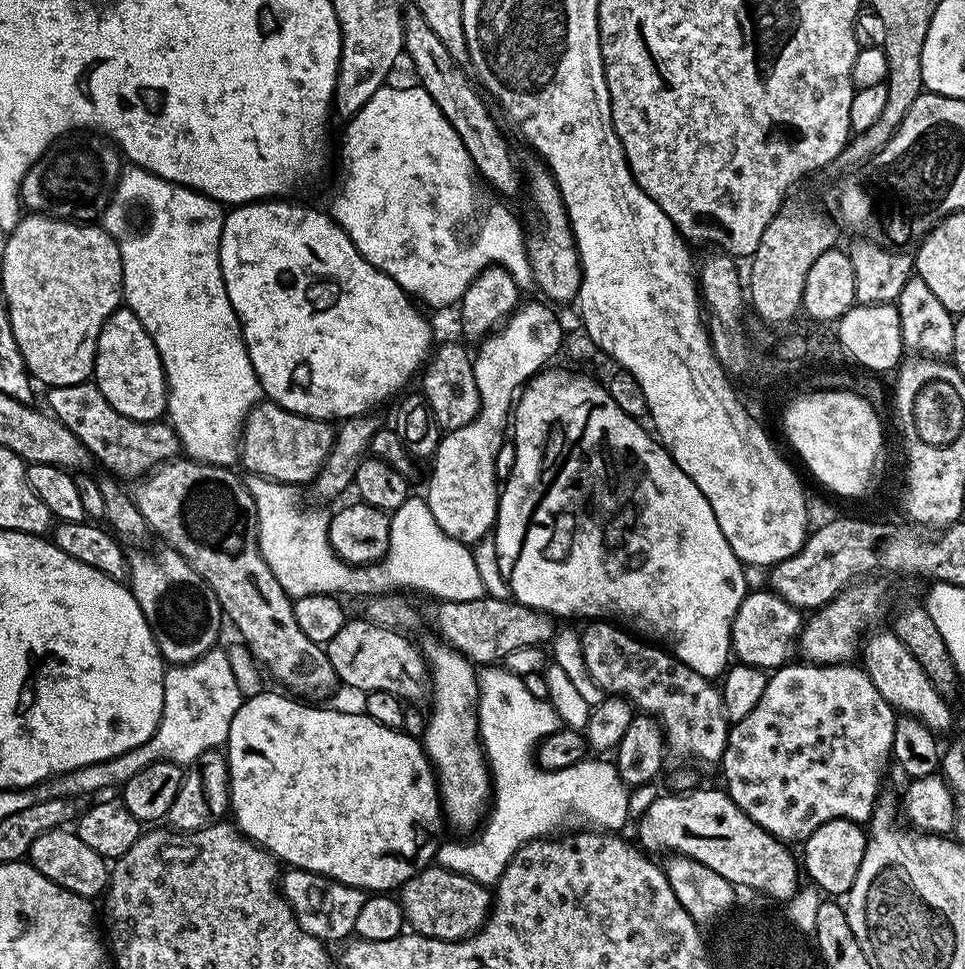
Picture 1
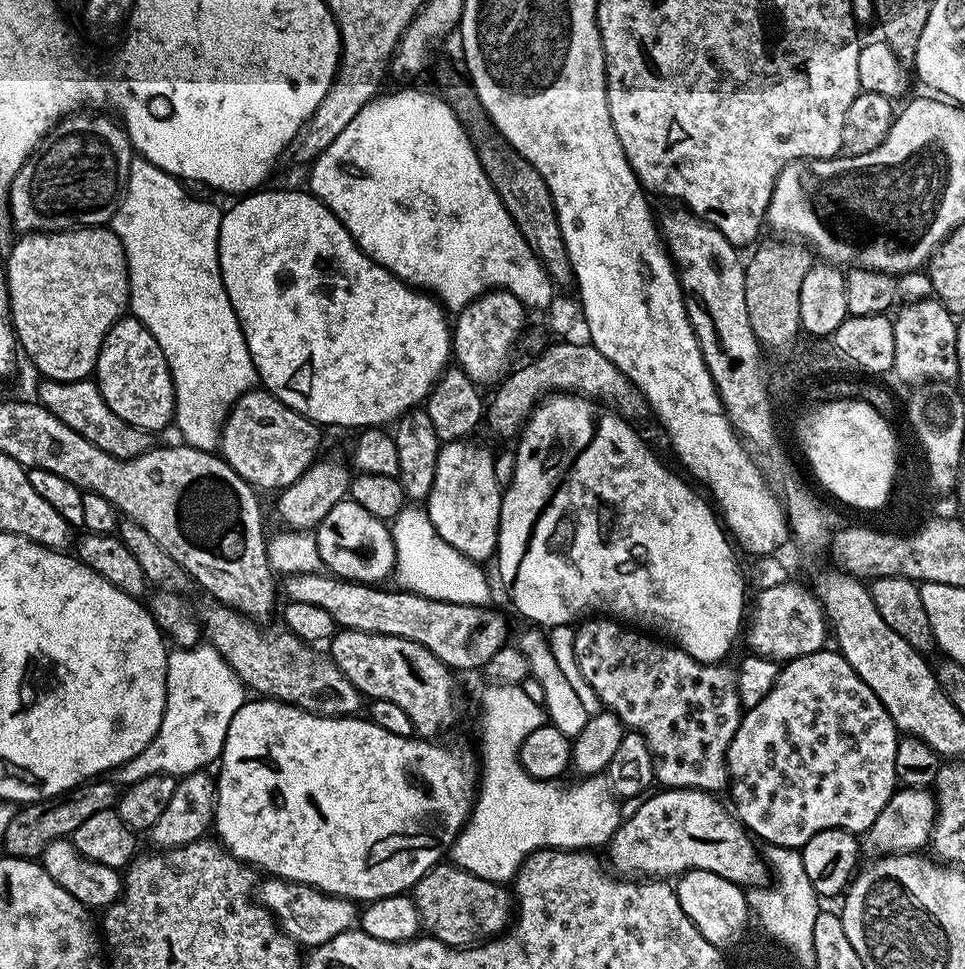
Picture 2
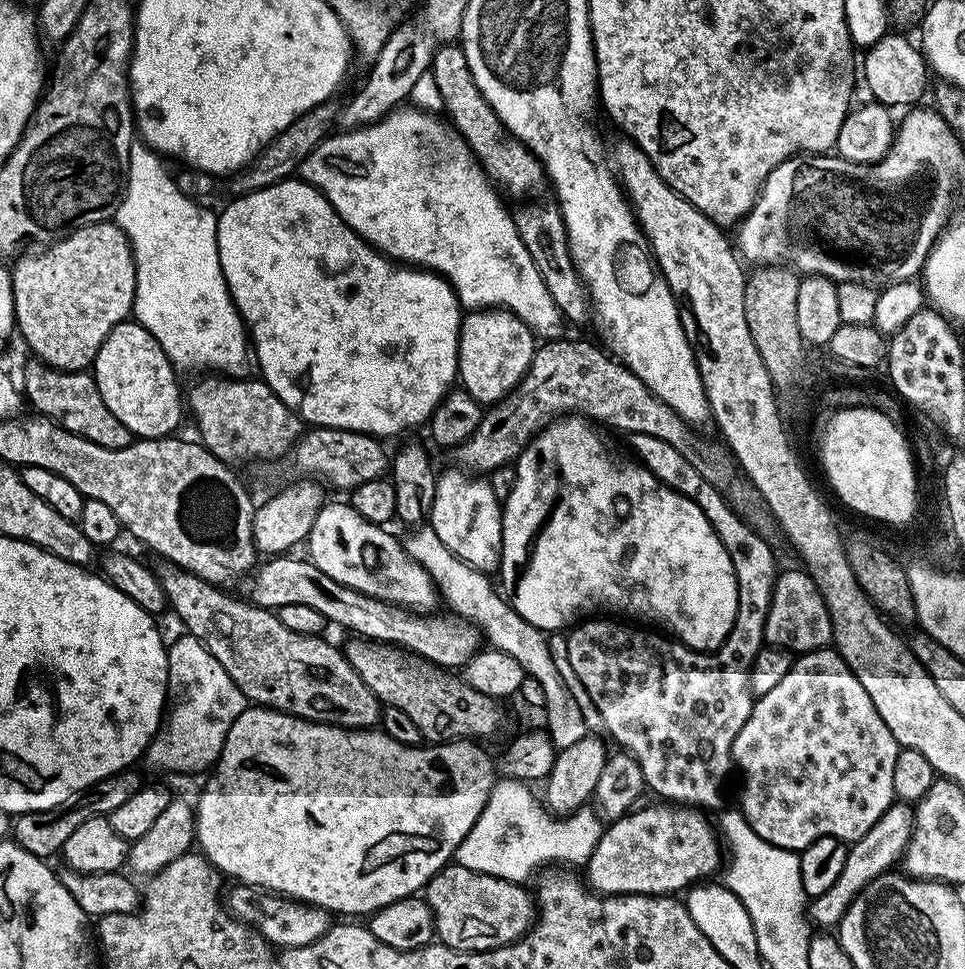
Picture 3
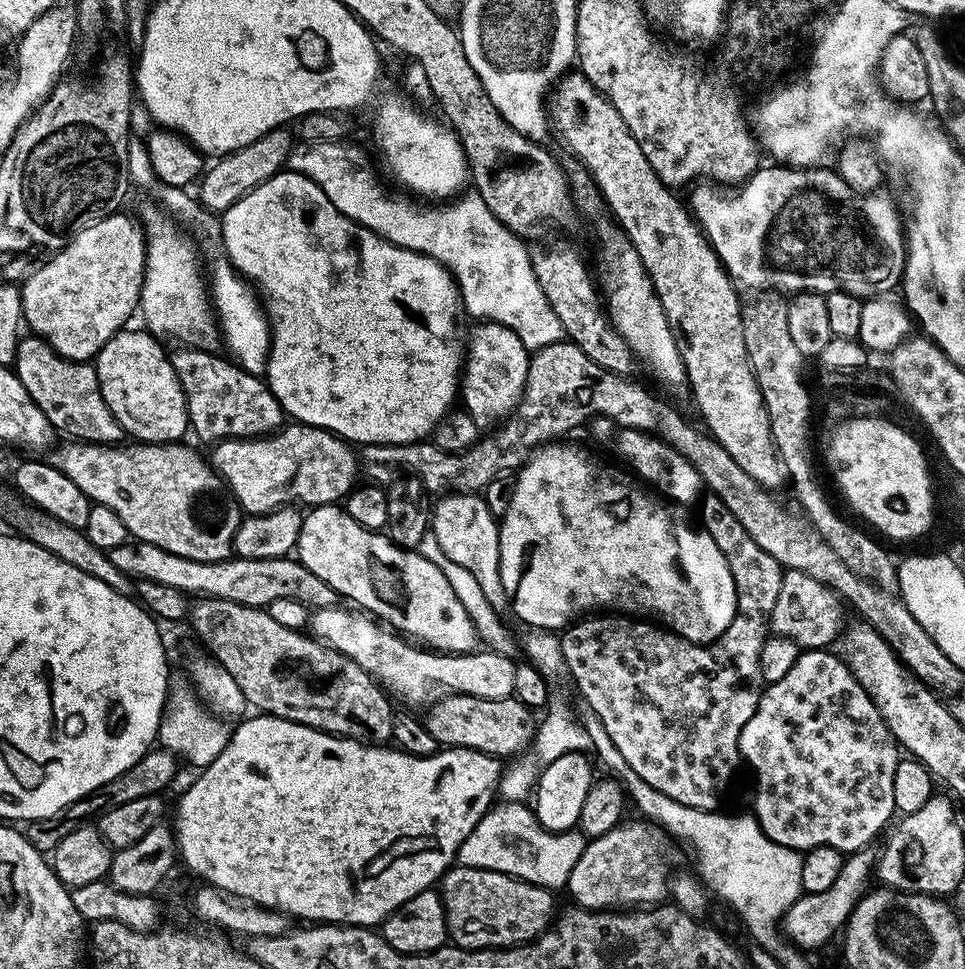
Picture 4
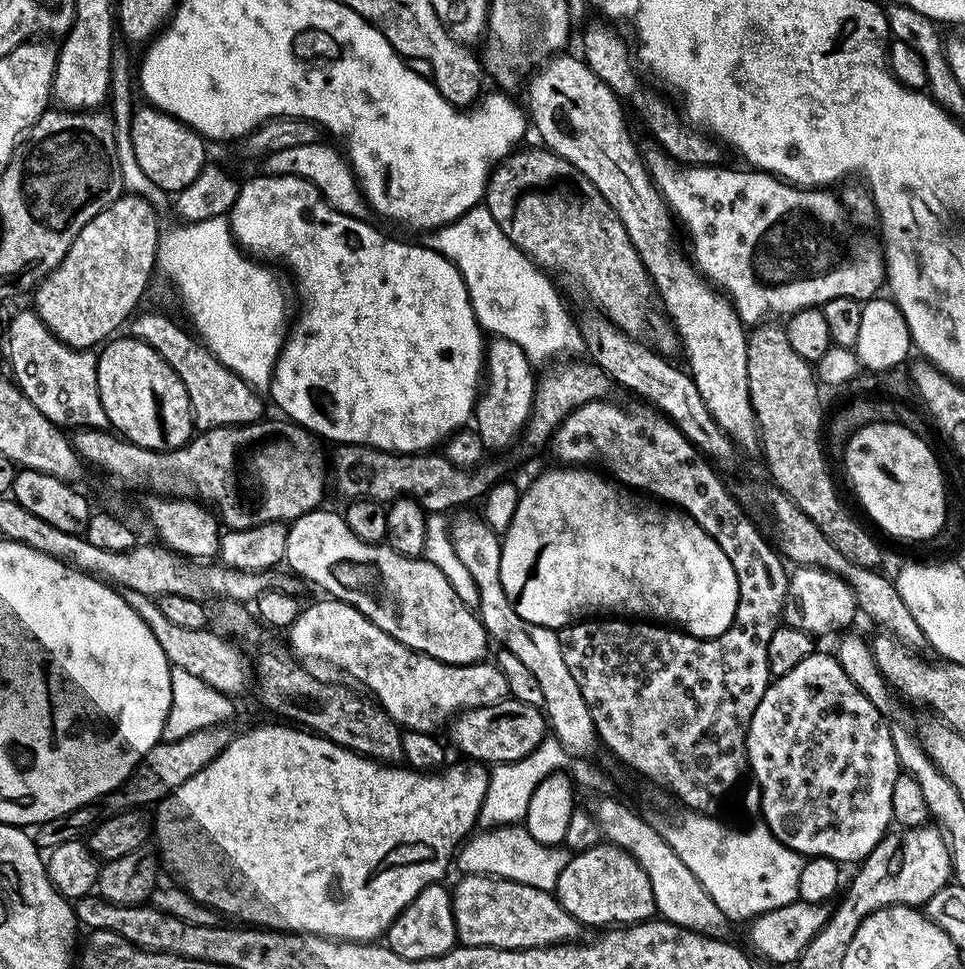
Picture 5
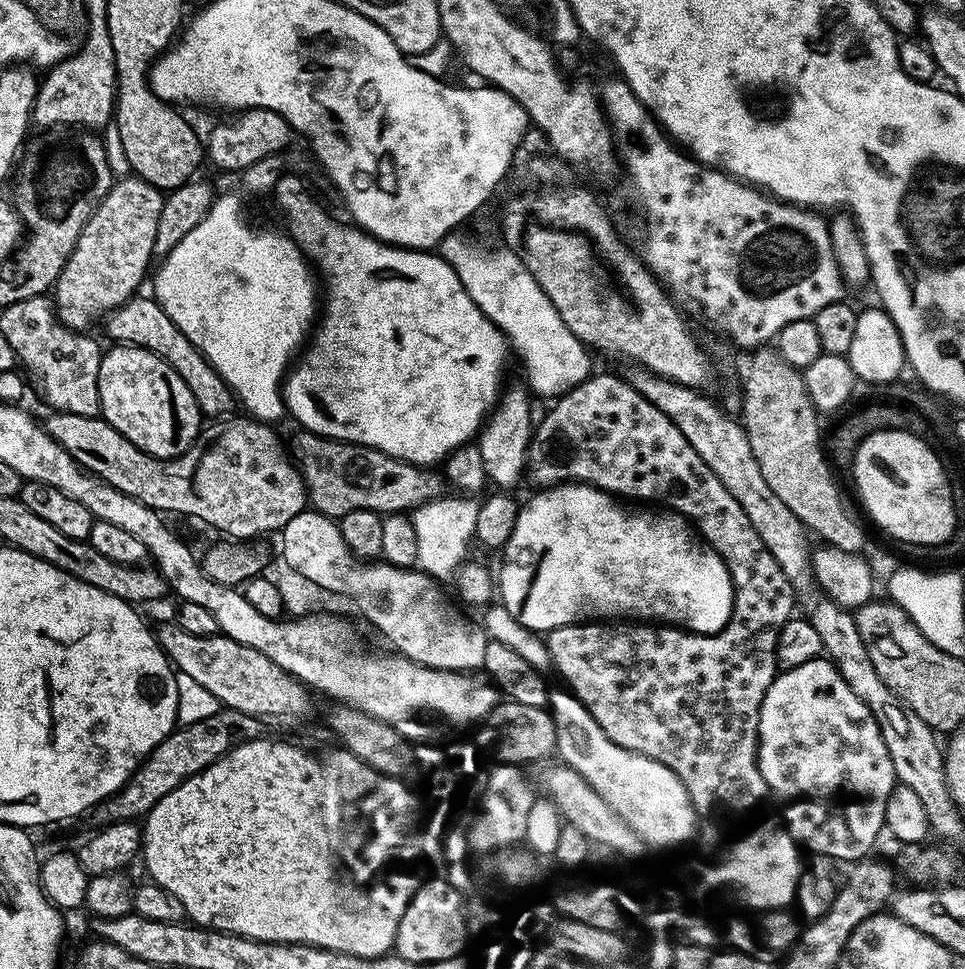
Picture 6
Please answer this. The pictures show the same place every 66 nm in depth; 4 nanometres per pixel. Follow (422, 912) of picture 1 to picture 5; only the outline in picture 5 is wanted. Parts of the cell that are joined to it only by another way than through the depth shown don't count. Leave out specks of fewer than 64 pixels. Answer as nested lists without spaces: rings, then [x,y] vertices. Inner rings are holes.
[[[500,876],[459,877],[456,888],[451,889],[452,909],[457,941],[465,948],[552,948],[555,944],[571,944],[579,941],[586,932],[585,925],[579,924],[566,909],[557,902],[555,895],[522,882],[504,880]]]

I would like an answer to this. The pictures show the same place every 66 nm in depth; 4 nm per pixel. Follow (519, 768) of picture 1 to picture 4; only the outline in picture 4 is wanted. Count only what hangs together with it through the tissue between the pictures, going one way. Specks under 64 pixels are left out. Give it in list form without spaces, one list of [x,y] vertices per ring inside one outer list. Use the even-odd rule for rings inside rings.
[[[500,802],[489,808],[474,826],[474,830],[462,842],[458,853],[460,864],[465,864],[471,868],[481,868],[482,870],[494,870],[507,876],[513,876],[519,880],[525,880],[531,884],[539,884],[541,888],[549,890],[563,889],[570,878],[570,870],[574,870],[578,858],[582,858],[586,840],[579,831],[568,832],[548,832],[536,820],[533,809],[527,803]]]

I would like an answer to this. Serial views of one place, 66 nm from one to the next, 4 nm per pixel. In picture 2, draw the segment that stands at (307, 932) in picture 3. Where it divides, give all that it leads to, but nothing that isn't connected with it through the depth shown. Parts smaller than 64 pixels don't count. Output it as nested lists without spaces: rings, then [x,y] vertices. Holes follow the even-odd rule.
[[[261,879],[258,884],[258,900],[272,913],[280,929],[295,941],[301,939],[300,928],[304,932],[313,932],[317,936],[315,939],[323,942],[349,931],[358,920],[358,908],[353,901],[341,896],[331,896],[322,890],[311,888],[309,884],[299,884],[293,880]]]

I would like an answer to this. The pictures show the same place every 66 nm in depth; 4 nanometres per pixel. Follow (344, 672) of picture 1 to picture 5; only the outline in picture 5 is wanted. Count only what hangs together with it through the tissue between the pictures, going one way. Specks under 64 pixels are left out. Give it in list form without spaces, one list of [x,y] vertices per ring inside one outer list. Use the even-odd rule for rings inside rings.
[[[505,698],[490,706],[468,708],[451,721],[451,728],[452,744],[464,755],[461,757],[493,766],[514,763],[531,754],[546,739],[546,716],[540,708]]]

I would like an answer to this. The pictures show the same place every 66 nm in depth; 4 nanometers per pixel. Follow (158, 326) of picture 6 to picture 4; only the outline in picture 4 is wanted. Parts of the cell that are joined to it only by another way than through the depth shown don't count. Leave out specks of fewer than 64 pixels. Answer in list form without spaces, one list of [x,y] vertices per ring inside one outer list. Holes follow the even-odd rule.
[[[177,347],[176,353],[171,353],[170,359],[178,382],[182,386],[182,394],[186,398],[188,407],[188,423],[191,431],[196,431],[200,440],[205,440],[208,446],[215,445],[222,440],[233,438],[255,438],[267,436],[279,429],[285,423],[286,413],[278,398],[272,393],[271,388],[257,373],[245,372],[239,364],[231,359],[223,360],[220,356],[212,356],[211,351],[202,348]]]

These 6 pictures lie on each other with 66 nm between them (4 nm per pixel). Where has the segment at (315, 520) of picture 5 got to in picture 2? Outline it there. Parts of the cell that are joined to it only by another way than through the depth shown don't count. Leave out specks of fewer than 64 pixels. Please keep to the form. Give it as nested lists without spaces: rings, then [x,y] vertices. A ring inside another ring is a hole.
[[[351,498],[340,500],[338,506],[334,506],[326,518],[322,518],[322,522],[314,529],[314,535],[318,542],[320,561],[331,575],[339,576],[342,580],[355,580],[357,584],[374,585],[379,585],[393,575],[394,564],[390,559],[393,555],[391,527],[385,521],[374,518],[374,514],[362,510],[362,506],[358,506],[358,502]]]

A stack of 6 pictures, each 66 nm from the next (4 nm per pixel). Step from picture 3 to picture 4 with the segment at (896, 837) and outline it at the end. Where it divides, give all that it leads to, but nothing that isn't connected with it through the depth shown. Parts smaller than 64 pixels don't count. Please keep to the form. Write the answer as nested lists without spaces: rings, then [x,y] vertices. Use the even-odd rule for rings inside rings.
[[[866,847],[845,855],[842,870],[838,870],[838,878],[834,878],[834,886],[830,886],[830,890],[804,892],[796,899],[794,906],[786,910],[782,921],[782,932],[787,943],[800,950],[809,950],[808,948],[820,948],[823,944],[830,943],[835,936],[837,939],[838,933],[852,917],[856,903],[869,887],[868,876],[870,880],[878,859],[877,853],[872,851],[871,847]]]

